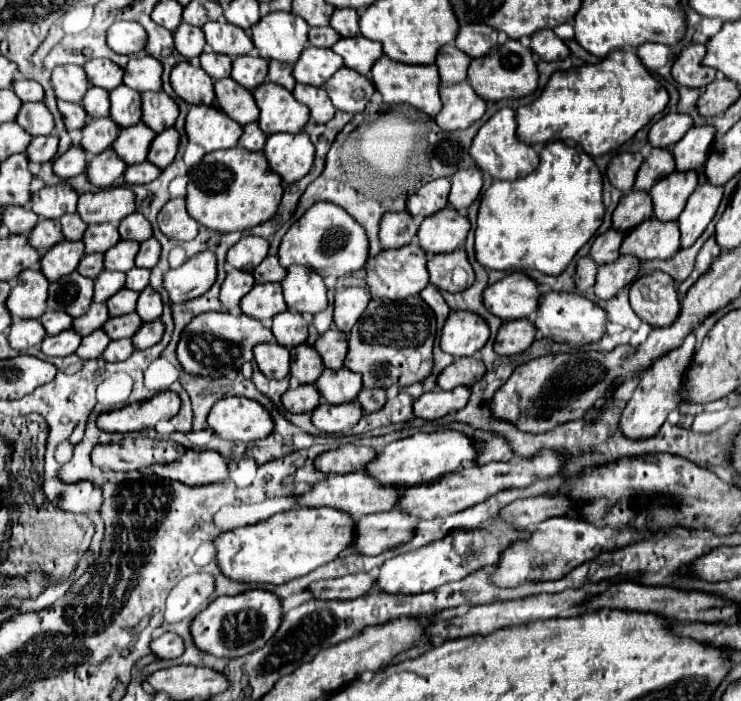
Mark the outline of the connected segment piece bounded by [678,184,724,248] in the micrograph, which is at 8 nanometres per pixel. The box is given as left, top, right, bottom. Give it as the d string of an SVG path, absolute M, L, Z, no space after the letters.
M704 184L696 188L694 196L690 196L686 208L682 210L682 216L678 218L680 248L690 248L690 244L694 244L694 240L698 240L698 236L706 230L718 210L722 194L722 186Z

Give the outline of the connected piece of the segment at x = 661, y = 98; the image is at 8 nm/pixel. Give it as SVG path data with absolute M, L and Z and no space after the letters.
M614 50L598 64L586 64L580 68L554 72L538 98L532 104L520 106L516 110L516 124L518 124L516 138L524 144L572 140L588 156L596 158L628 142L640 128L644 128L656 114L660 114L666 104L668 104L668 92L642 66L638 54L634 50Z

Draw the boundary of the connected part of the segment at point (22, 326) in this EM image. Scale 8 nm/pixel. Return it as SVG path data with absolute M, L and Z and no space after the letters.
M14 320L10 324L8 342L16 352L24 352L30 346L38 346L44 340L46 332L38 320Z

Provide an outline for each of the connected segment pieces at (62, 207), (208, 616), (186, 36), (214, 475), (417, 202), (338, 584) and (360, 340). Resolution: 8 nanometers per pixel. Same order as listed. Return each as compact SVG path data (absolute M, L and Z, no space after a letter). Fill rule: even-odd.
M56 184L56 186L44 186L42 190L32 194L32 210L40 218L58 220L64 214L76 212L78 194L68 184Z
M248 590L236 596L218 596L208 608L198 612L190 624L194 646L218 658L240 658L262 648L278 630L282 622L280 598L264 590ZM204 616L204 618L196 618Z
M186 22L180 24L180 28L174 32L174 48L184 56L184 58L198 58L200 52L204 50L204 34L200 28L190 26Z
M186 450L182 458L170 464L154 464L152 466L156 476L166 480L176 480L186 486L204 486L210 482L224 480L228 476L226 460L212 450Z
M438 178L422 188L418 188L408 200L406 200L406 210L416 218L426 218L438 210L442 210L448 204L448 194L450 194L450 180L448 178Z
M350 574L334 580L312 582L306 590L318 600L352 600L364 596L374 586L370 574Z
M420 296L406 300L372 298L360 320L348 334L348 354L344 366L362 374L364 388L412 386L422 382L432 370L432 346L436 338L434 312Z

